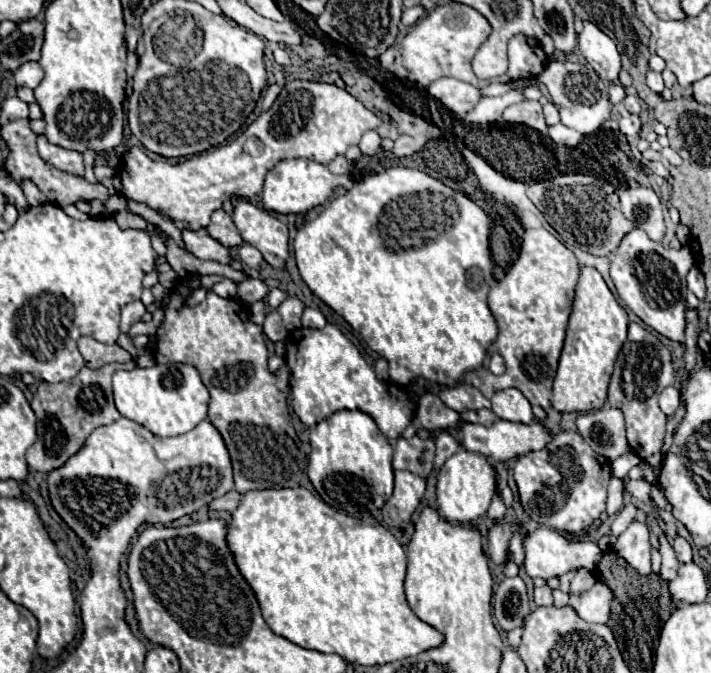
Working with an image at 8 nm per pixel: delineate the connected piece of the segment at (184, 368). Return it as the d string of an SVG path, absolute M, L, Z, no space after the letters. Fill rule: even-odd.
M170 363L154 365L150 369L132 369L114 373L114 401L116 409L158 437L172 437L194 429L206 419L208 411L208 389L200 381L200 375L190 365ZM170 373L170 385L168 385Z

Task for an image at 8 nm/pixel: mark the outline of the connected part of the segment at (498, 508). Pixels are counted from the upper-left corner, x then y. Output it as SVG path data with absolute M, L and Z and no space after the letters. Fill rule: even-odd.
M494 495L492 505L490 505L490 509L488 509L486 515L488 515L492 521L502 521L502 519L504 519L504 515L506 515L506 507L504 507L504 503L502 503L502 499L500 499L498 495Z

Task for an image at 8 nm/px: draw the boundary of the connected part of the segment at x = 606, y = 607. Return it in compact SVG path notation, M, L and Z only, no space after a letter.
M596 581L596 585L580 599L570 597L570 605L588 623L606 623L610 619L610 603L612 589L604 581Z

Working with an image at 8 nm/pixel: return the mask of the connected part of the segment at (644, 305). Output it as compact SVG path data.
M632 229L612 253L610 277L616 285L620 299L654 331L660 335L684 343L684 311L686 311L686 273L694 267L690 247L660 249L642 229Z

